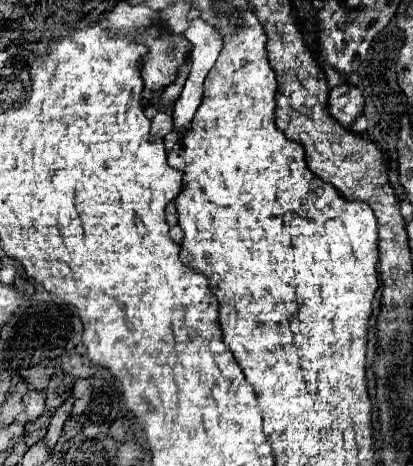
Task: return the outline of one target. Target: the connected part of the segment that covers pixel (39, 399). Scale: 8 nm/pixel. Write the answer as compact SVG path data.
M28 390L24 396L24 406L26 406L26 418L28 420L36 420L42 412L44 412L44 404L46 404L46 394L40 390Z

